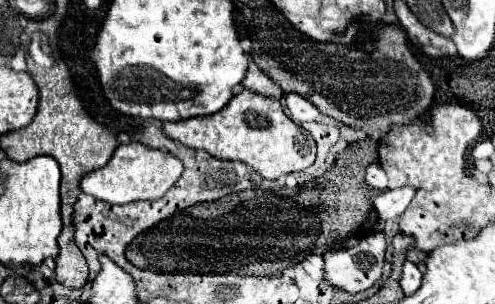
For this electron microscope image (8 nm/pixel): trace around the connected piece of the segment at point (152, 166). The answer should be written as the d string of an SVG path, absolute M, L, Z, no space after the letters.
M139 142L121 144L115 148L113 158L107 166L89 172L81 178L81 190L85 194L95 196L97 200L111 202L111 204L129 204L137 200L157 200L161 198L181 176L183 164L179 158L171 156L169 152L147 148Z

